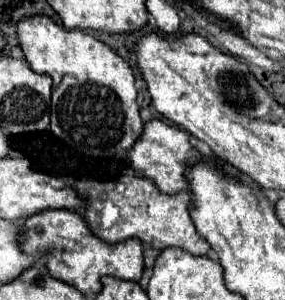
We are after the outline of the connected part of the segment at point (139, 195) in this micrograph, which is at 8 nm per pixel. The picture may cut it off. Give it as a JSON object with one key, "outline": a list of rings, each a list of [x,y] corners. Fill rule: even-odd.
{"outline":[[[127,175],[121,177],[121,181],[111,181],[113,193],[111,201],[119,207],[119,219],[111,227],[93,227],[93,233],[99,235],[103,241],[119,243],[131,237],[137,237],[143,241],[143,245],[149,245],[153,249],[167,249],[167,247],[179,247],[193,255],[207,255],[211,245],[197,233],[193,221],[191,221],[191,195],[179,193],[179,195],[165,195],[161,193],[151,179]],[[119,189],[119,197],[117,197]]]}

